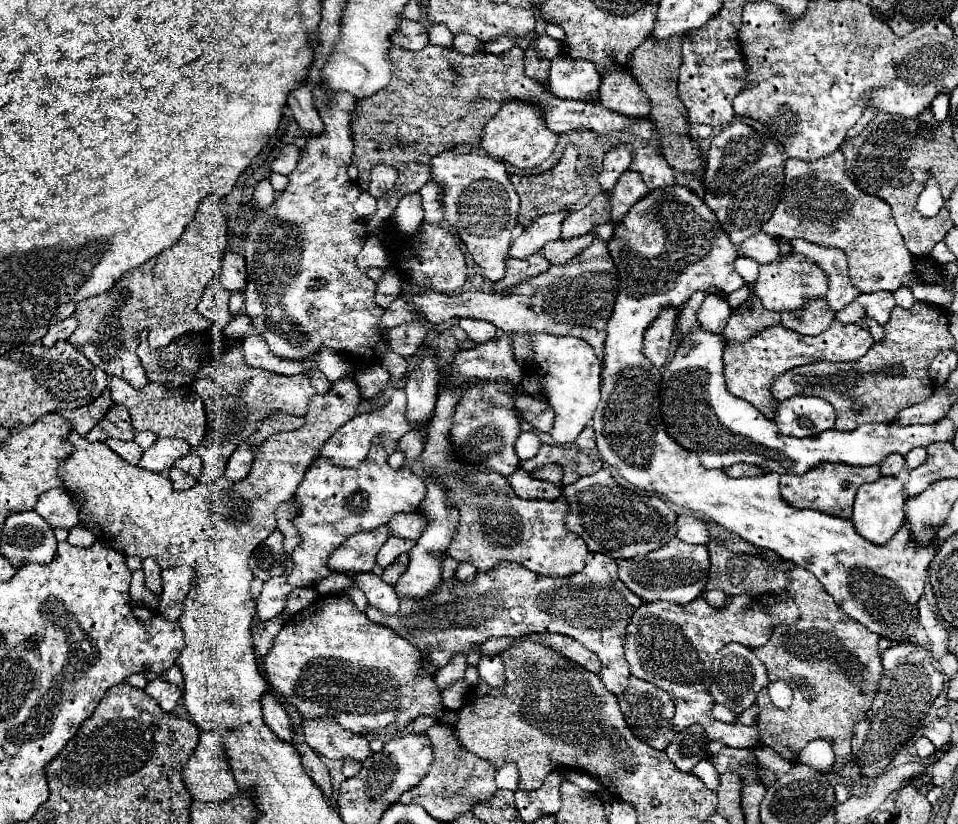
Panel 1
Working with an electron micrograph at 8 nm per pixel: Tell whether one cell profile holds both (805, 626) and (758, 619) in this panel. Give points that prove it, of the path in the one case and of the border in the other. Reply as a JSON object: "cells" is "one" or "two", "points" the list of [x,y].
{"cells":"two","points":[[768,641],[770,635],[772,635],[772,627],[782,623],[792,624],[800,618],[800,610],[797,606]]}

